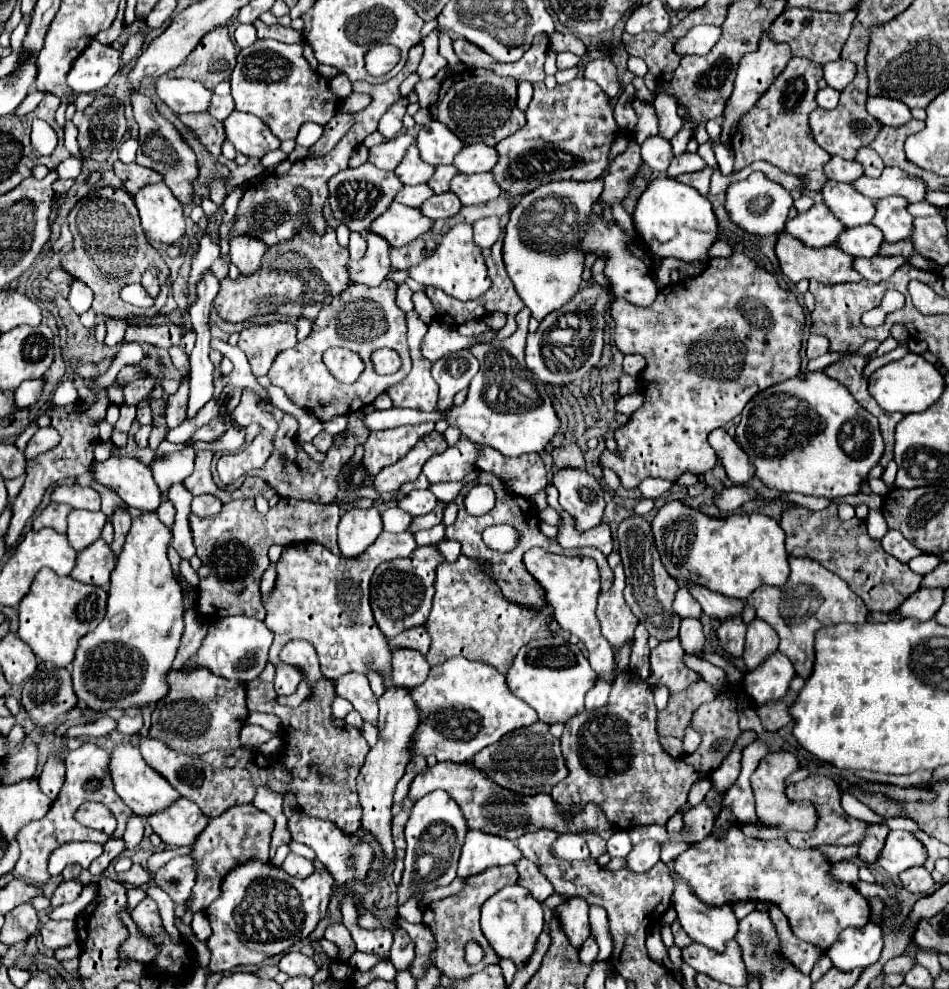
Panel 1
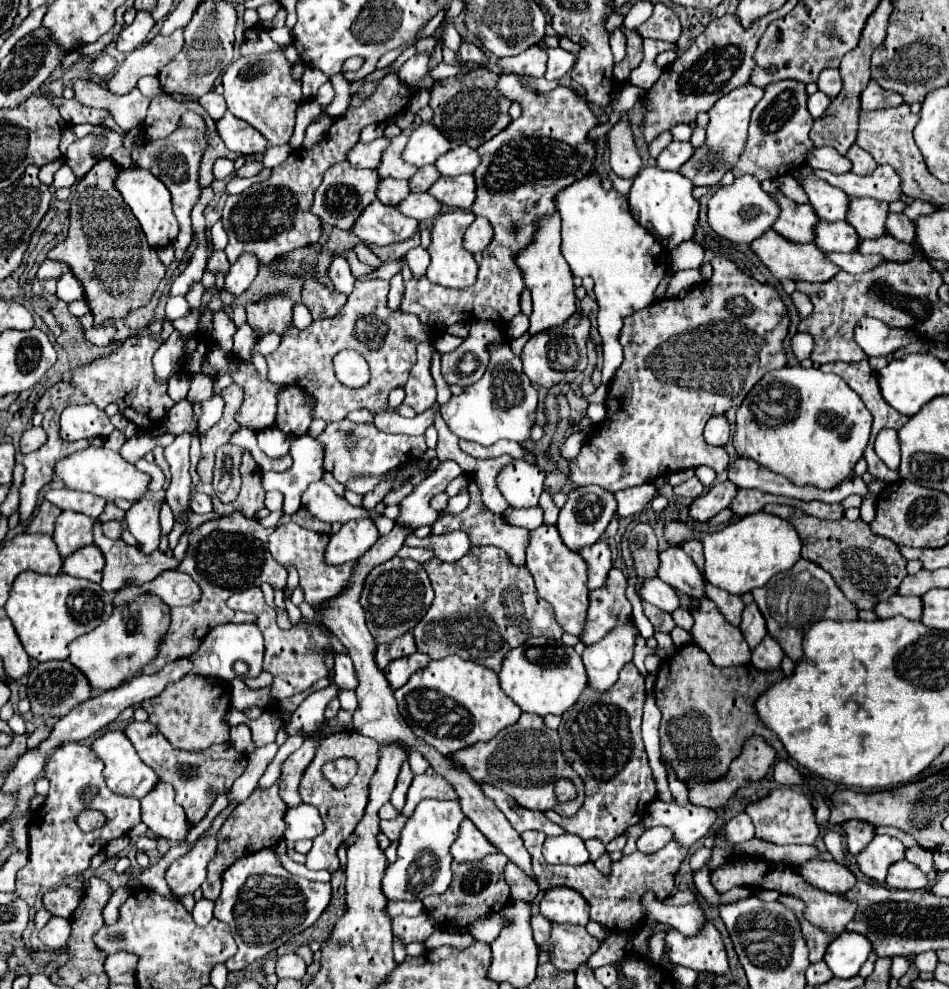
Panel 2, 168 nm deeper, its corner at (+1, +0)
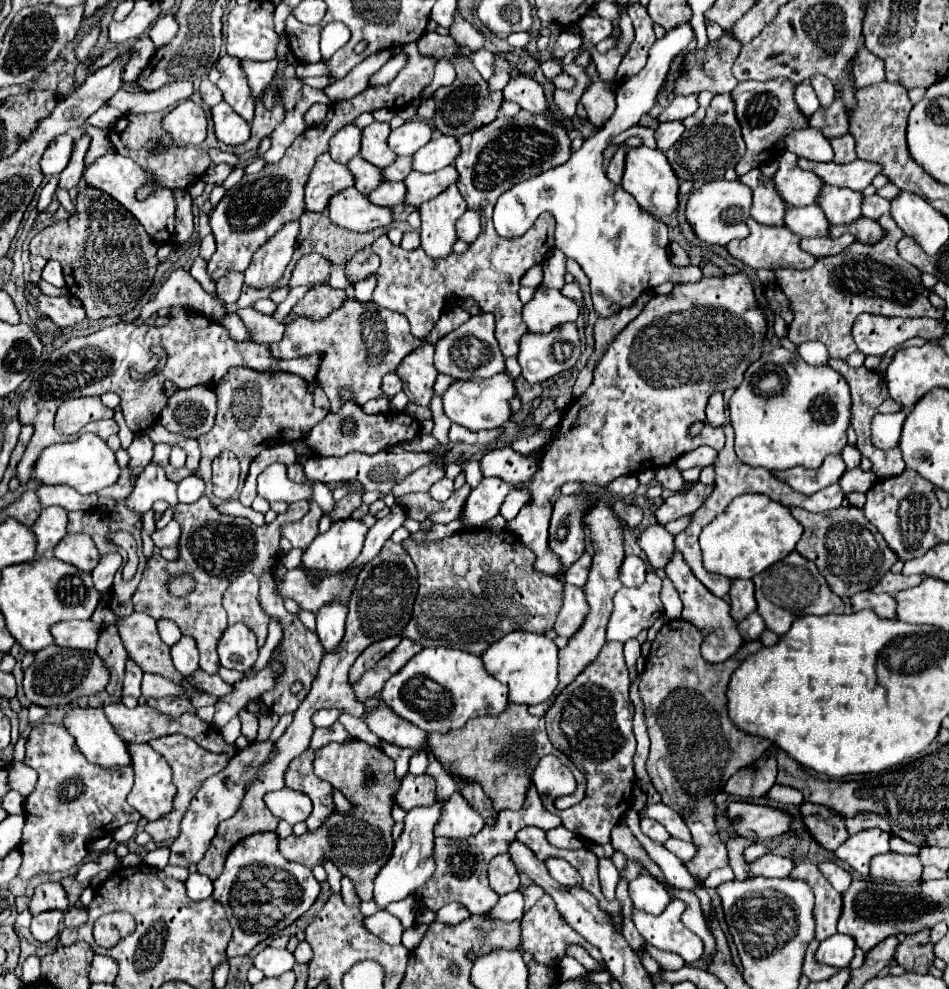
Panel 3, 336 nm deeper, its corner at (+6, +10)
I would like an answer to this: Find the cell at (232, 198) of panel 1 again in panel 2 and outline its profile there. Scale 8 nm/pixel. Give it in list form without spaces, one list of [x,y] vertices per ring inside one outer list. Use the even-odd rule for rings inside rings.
[[[221,220],[211,228],[211,244],[213,244],[213,250],[225,250],[227,246],[227,234],[223,230]]]

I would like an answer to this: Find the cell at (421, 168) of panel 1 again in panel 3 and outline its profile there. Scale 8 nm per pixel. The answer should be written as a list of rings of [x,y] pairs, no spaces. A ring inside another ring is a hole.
[[[374,122],[374,124],[366,126],[364,134],[362,134],[360,156],[378,168],[388,168],[390,164],[394,164],[396,154],[386,144],[390,132],[392,130],[390,130],[388,122]]]

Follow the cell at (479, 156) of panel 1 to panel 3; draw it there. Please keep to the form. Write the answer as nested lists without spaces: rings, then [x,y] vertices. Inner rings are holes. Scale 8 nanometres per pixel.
[[[438,136],[412,156],[412,168],[418,172],[436,172],[450,166],[460,156],[460,152],[460,142],[454,136]]]

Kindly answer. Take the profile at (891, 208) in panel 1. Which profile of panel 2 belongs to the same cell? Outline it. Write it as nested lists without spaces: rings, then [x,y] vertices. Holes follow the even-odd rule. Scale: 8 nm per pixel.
[[[853,198],[847,208],[847,222],[855,228],[859,238],[879,238],[885,234],[887,202],[873,198]]]

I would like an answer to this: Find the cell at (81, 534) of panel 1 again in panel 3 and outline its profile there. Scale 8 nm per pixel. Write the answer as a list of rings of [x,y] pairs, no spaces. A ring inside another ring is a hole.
[[[48,506],[42,510],[40,518],[32,526],[32,532],[36,534],[38,540],[38,556],[44,558],[54,556],[52,550],[66,536],[66,526],[68,526],[68,512],[64,508]]]

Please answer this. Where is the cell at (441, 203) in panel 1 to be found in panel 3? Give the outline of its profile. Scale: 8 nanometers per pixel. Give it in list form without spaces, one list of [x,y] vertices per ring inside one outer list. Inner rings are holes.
[[[384,182],[374,192],[370,192],[368,198],[376,206],[392,208],[392,206],[402,204],[402,200],[406,198],[406,186],[404,186],[404,182]]]

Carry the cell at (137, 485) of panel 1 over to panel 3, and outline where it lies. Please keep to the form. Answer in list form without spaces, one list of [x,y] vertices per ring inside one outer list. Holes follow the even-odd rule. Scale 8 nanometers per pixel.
[[[82,434],[74,442],[54,444],[42,450],[36,466],[34,466],[34,478],[42,484],[68,484],[76,488],[80,494],[92,494],[100,492],[106,486],[112,486],[120,478],[120,466],[116,462],[114,452],[106,446],[106,442],[96,434]]]

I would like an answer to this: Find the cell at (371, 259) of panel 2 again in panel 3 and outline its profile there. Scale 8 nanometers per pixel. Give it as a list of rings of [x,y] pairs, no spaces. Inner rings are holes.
[[[362,248],[358,250],[352,260],[346,264],[346,274],[350,276],[352,284],[366,278],[370,272],[378,270],[378,256],[372,252],[372,248]]]

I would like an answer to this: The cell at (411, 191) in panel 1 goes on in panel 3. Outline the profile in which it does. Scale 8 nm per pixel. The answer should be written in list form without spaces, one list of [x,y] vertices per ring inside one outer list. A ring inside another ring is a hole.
[[[354,156],[354,160],[350,160],[348,168],[354,172],[354,178],[356,178],[356,188],[364,194],[376,190],[382,182],[384,182],[384,176],[382,176],[382,170],[374,164],[368,164],[366,160],[362,160],[360,156]]]

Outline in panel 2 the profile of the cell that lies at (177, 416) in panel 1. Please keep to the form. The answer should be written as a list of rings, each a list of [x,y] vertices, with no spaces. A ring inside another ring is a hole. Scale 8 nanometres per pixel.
[[[181,400],[179,404],[175,404],[171,408],[171,412],[165,418],[165,428],[167,428],[169,434],[179,436],[179,434],[183,434],[187,430],[191,430],[191,434],[197,432],[197,420],[193,416],[191,406],[193,404],[189,400]]]

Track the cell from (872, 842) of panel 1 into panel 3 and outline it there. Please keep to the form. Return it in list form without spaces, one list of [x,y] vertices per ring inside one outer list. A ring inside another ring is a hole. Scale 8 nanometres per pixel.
[[[812,802],[802,804],[802,816],[812,832],[812,836],[826,848],[826,850],[838,850],[842,842],[850,836],[846,830],[846,818],[838,814],[836,810],[830,810],[826,806],[818,806]]]

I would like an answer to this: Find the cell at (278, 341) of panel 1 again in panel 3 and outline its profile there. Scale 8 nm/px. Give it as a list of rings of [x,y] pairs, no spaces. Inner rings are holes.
[[[298,222],[286,224],[276,236],[272,236],[250,262],[250,268],[246,268],[246,286],[250,288],[276,288],[282,280],[296,246],[298,236]]]

